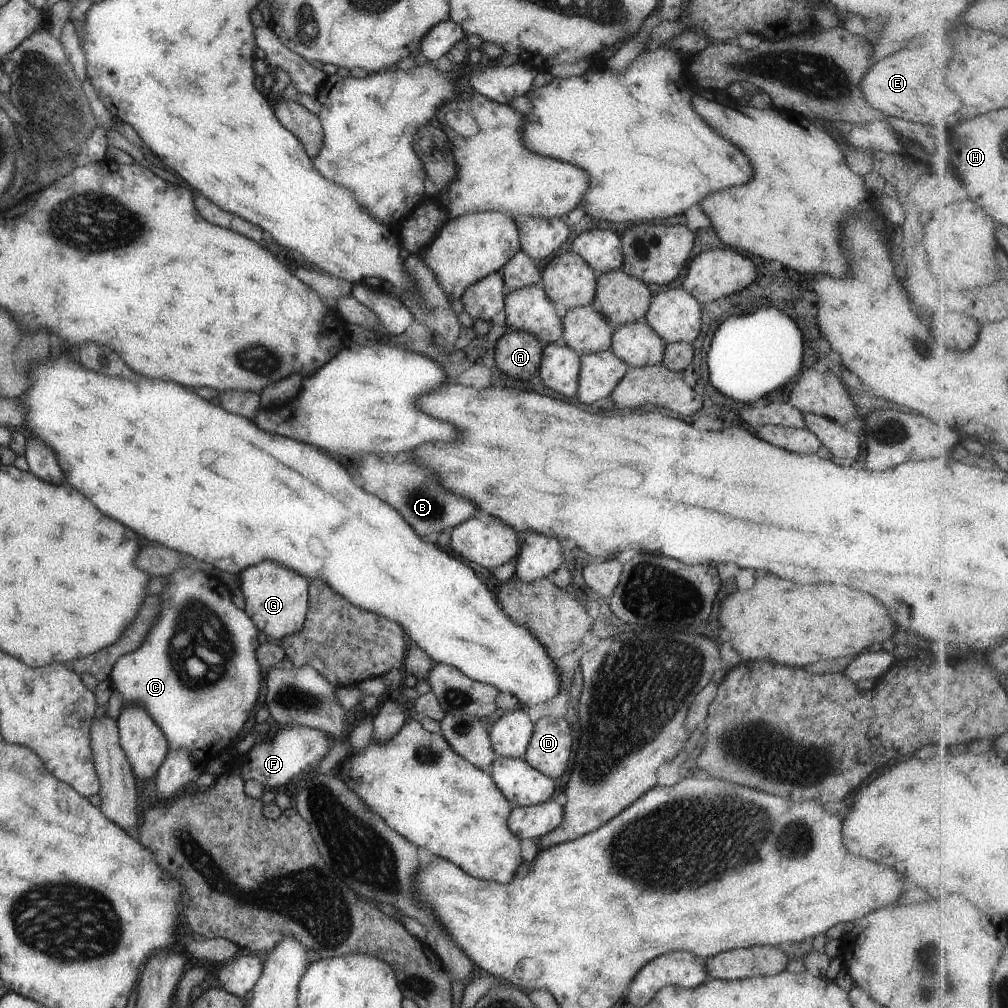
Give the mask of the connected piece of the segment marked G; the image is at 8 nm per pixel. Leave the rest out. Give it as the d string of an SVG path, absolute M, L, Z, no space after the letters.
M265 561L244 568L239 576L237 583L244 596L245 614L259 632L281 640L301 630L309 608L309 581L304 576L277 563Z

